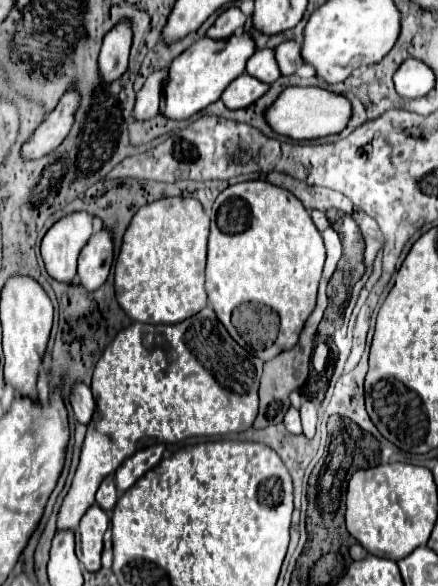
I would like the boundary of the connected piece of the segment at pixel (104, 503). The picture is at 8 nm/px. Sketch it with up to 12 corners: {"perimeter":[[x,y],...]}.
{"perimeter":[[106,476],[96,492],[96,504],[112,510],[118,500],[114,478]]}

